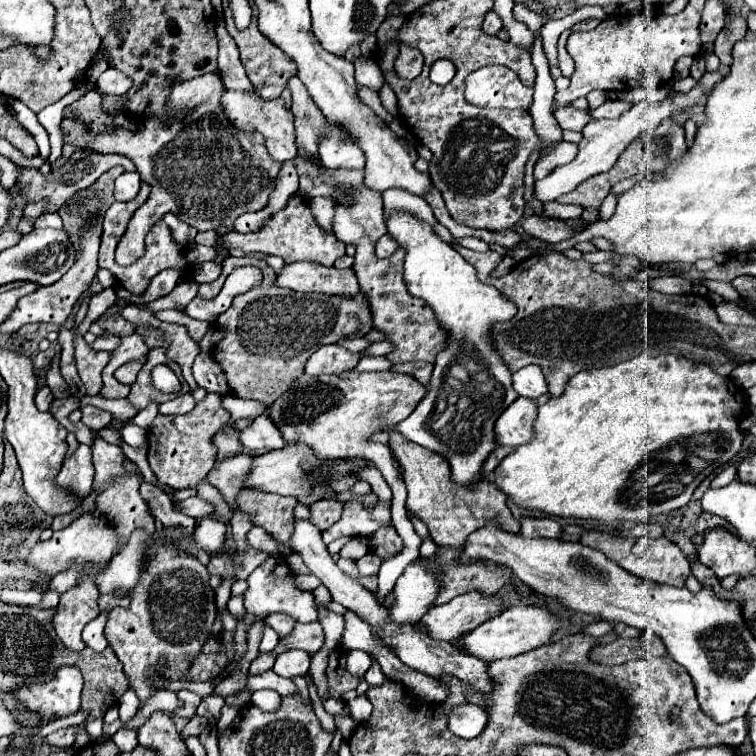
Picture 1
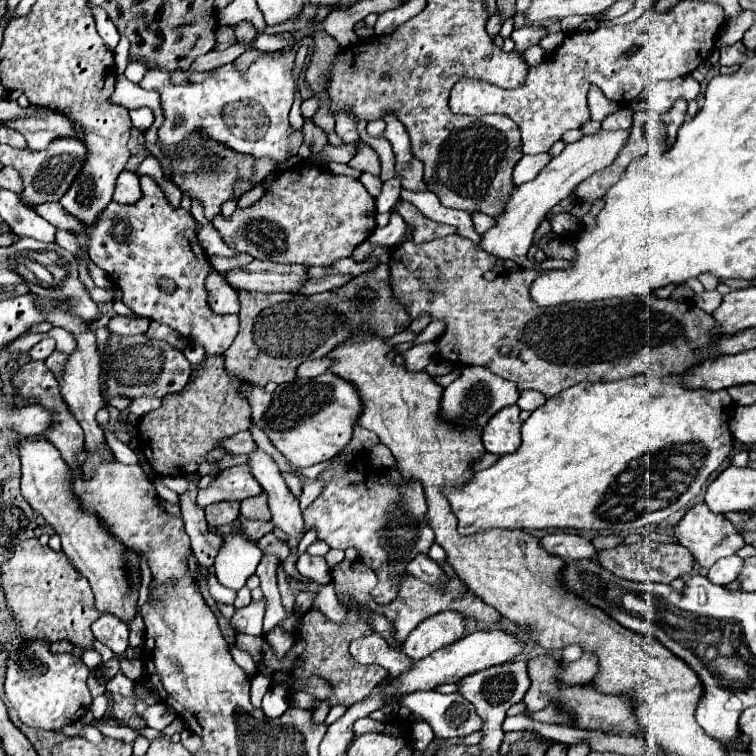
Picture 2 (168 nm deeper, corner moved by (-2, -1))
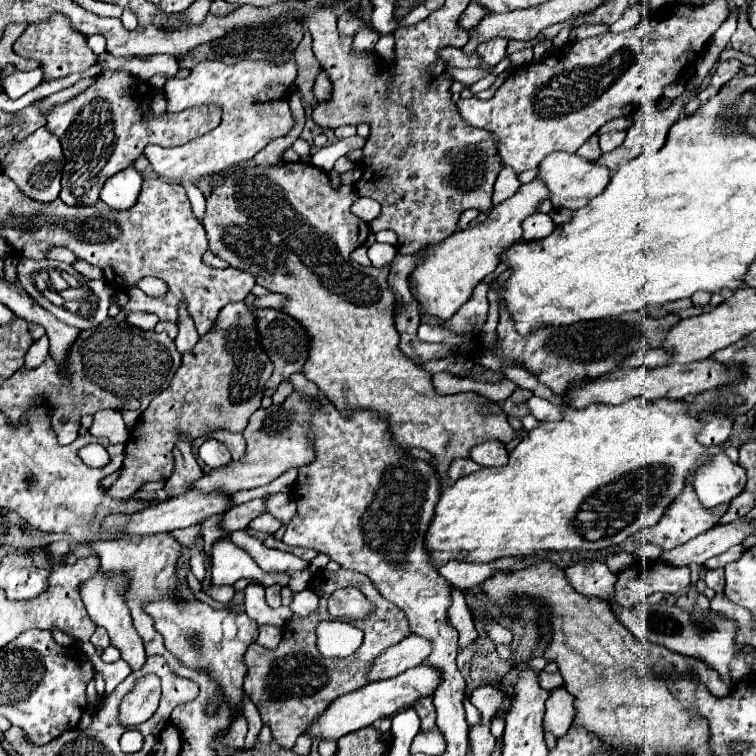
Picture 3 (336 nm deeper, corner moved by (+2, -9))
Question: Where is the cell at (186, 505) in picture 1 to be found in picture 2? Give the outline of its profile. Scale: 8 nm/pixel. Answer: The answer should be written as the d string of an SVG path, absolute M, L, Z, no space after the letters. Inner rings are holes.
M220 501L220 503L212 503L206 507L206 521L212 527L220 527L220 525L228 525L232 523L236 517L240 515L240 503L230 503L230 501Z

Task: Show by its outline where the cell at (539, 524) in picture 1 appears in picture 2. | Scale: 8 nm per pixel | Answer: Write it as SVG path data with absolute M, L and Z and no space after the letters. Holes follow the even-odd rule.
M550 533L540 539L540 547L564 561L572 559L596 559L596 549L590 541L572 533Z

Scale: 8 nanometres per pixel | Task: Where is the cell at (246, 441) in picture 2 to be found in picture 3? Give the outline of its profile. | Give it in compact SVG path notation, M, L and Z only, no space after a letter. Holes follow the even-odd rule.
M208 439L208 441L200 447L198 455L200 455L200 459L202 459L208 467L212 467L212 469L224 467L224 463L230 463L230 461L232 461L232 457L228 455L226 447L224 447L222 443L216 443L214 439Z

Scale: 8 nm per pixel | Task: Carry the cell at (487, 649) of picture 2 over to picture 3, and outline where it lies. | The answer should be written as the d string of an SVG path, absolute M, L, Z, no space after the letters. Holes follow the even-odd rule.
M418 665L414 669L404 671L398 677L392 679L384 679L384 681L376 681L376 683L368 683L348 695L342 695L340 699L336 699L336 703L330 703L326 707L326 711L316 717L310 727L304 731L306 735L310 735L310 739L318 739L318 741L338 741L340 737L348 735L350 731L358 731L362 727L372 725L376 719L384 719L384 717L392 717L400 711L404 711L406 707L414 707L414 703L424 697L424 695L432 695L434 689L438 687L440 679L438 679L438 671L428 667L428 665Z

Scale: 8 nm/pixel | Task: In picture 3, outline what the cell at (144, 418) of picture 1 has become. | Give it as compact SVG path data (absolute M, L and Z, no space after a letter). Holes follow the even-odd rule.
M178 305L178 335L174 339L176 347L180 353L188 353L192 351L192 347L196 345L196 339L198 339L198 331L192 323L192 317L188 315L188 309L186 305Z

